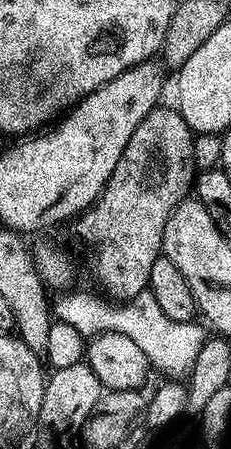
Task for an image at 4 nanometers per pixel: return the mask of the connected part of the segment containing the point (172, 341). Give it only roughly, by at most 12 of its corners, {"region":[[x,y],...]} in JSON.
{"region":[[148,292],[116,306],[91,296],[89,330],[126,334],[150,367],[177,380],[206,342]]}

